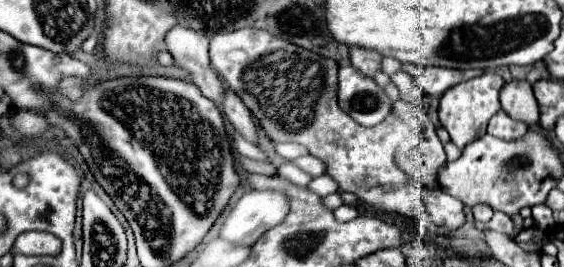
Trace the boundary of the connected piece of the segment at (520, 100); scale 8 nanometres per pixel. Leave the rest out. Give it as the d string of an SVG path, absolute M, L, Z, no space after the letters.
M528 81L506 83L500 91L500 103L502 103L502 109L512 119L520 119L528 125L538 123L540 111L538 111L538 103L534 99L534 93L532 93L532 85Z

